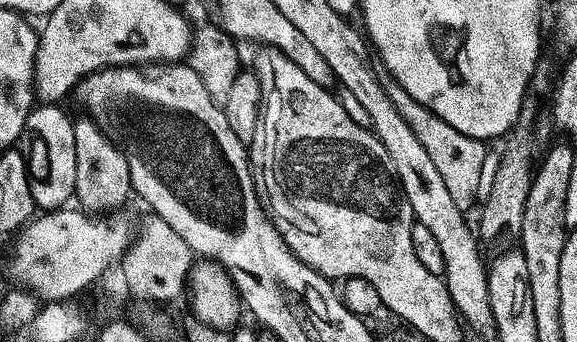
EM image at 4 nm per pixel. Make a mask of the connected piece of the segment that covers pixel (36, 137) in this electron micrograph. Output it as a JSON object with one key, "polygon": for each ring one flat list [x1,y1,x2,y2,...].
{"polygon":[[43,102,27,118,20,140,20,151,29,163,30,178,33,182,34,196,46,209,58,209,69,204,78,189,78,146,68,121,68,110,58,103]]}

